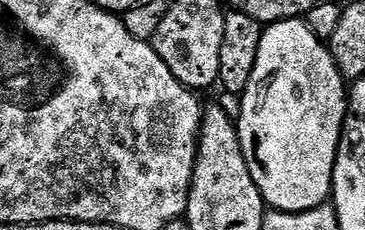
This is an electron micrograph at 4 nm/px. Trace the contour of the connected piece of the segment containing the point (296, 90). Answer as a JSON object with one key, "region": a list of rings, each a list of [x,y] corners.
{"region":[[[307,20],[276,21],[273,25],[265,28],[262,43],[258,43],[258,59],[254,63],[254,75],[250,75],[250,83],[244,88],[240,99],[242,111],[238,118],[242,155],[246,155],[246,167],[250,167],[250,175],[254,175],[254,183],[264,197],[265,206],[282,213],[301,213],[302,211],[310,211],[329,200],[332,192],[332,176],[334,175],[336,152],[340,146],[340,132],[348,114],[348,94],[346,78],[340,74],[340,68],[334,63],[332,53],[329,51],[327,44],[320,41],[318,35],[314,35],[314,31],[310,31]]]}

